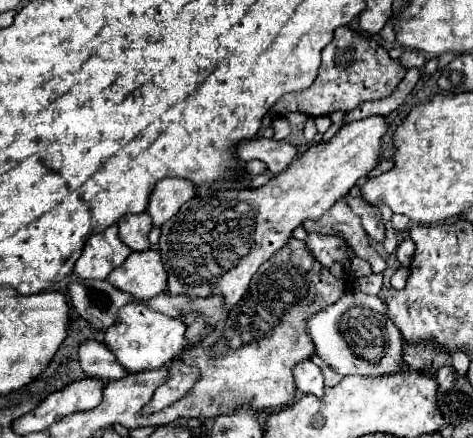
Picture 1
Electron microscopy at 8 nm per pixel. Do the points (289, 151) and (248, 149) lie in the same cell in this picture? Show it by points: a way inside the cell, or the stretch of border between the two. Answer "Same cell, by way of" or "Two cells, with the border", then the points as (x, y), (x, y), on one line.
Same cell, by way of (273, 155)

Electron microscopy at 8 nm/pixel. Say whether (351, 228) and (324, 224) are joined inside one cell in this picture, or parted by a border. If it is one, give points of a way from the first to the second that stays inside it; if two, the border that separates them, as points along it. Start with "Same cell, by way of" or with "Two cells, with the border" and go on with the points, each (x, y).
Same cell, by way of (337, 226)

